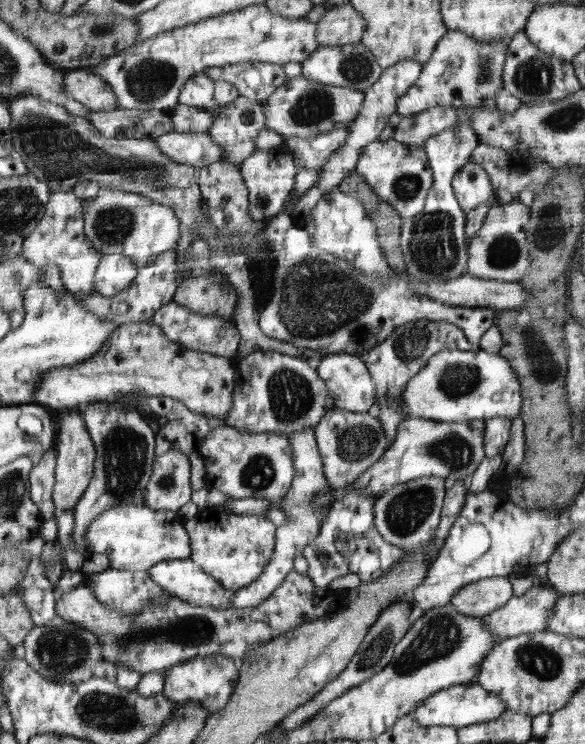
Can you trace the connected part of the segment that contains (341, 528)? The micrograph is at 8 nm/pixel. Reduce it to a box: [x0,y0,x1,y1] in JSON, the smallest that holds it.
[303,493,405,587]

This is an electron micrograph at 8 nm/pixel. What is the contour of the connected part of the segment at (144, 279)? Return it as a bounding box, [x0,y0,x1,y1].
[74,250,177,325]

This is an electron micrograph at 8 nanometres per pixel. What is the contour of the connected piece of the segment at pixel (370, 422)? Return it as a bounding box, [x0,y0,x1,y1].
[314,406,392,489]

